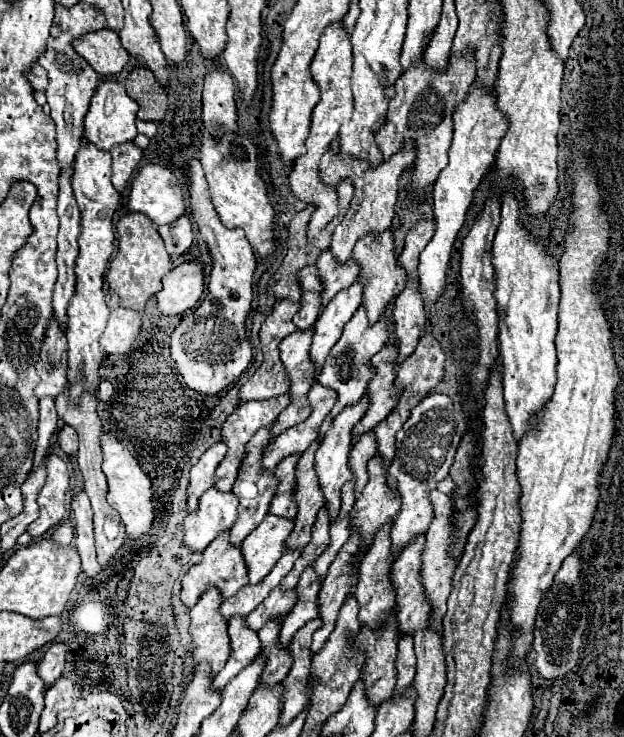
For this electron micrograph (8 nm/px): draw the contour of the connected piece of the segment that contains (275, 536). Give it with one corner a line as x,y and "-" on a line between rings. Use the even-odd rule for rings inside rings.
267,514
265,520
243,540
241,550
249,570
249,584
261,582
283,556
283,540
291,532
293,520

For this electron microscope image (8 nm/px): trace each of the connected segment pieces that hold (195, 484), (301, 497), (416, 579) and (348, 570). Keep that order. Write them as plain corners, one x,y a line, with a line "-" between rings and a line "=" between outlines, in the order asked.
217,442
199,458
195,468
191,468
189,490
187,490
189,512
195,512
195,508
199,506
199,496
215,484
215,468
225,454
227,454
227,446
223,442
=
311,444
303,452
297,466
297,492
295,500
299,502
299,512
295,518
295,528
287,540
287,548
303,548
311,540
311,528
317,520
317,512
323,508
323,492
319,488
319,478
315,476
315,452
319,444
=
419,534
407,548
403,548
403,552
397,556
393,568
391,568
391,584
397,590
397,620
399,620
399,628
401,634
413,634
417,628
425,628
427,626
427,616
431,612
431,604
427,600
425,594
425,586
421,582
421,554
425,550
425,534
=
351,536
339,550
335,562
329,566
329,572
323,580
323,588
319,592
319,616
323,618
323,628
313,634
313,654
323,648
327,636
333,632
339,608
347,600
347,592
351,592
351,588
355,586
355,568
351,568
351,552
355,552
355,548
359,548
359,540

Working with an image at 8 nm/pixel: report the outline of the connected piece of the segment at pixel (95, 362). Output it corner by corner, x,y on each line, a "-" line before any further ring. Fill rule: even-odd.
87,144
75,156
75,174
71,186
81,212
81,234
79,234
79,256
75,260
75,296
71,298
71,308
67,308
67,340
69,340
69,388
71,400
79,400
85,390
95,392
99,380
99,366
103,362
103,352
99,346
99,336
109,320
107,298
103,294
103,272
115,250
113,214
119,204
119,194
111,184
111,154
101,152
95,144

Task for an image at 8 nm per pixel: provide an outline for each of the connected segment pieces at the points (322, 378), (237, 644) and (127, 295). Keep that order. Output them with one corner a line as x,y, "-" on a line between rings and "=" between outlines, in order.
359,308
353,318
345,324
345,330
341,334
341,338
337,340
337,344
331,348
325,364
323,364
323,370
319,372
319,382
323,386
329,386
333,388
337,394
339,394
339,400
331,412
331,416
321,424
321,432
319,432
319,438
325,436
327,428
331,426
333,418
349,404
357,402
365,388
367,388
367,380
371,380
371,372
375,372
373,368
367,368
367,364
371,364
371,356
375,356
375,352
379,352
387,338
389,338
389,326
391,326
391,320
387,316
379,316
377,324
367,324
367,314
363,312
363,308
=
233,616
229,622
229,636
231,636
231,656
225,668
215,676
213,688
223,688
233,676
237,676
245,666
249,666
259,656
259,636
247,628
247,620
241,616
=
125,214
117,222
117,254
107,270
109,288
121,298
121,306
131,310
143,310
147,300
161,290
161,278
171,268
173,266
165,250
165,244
157,232
157,226
145,214

